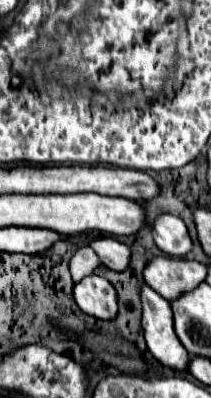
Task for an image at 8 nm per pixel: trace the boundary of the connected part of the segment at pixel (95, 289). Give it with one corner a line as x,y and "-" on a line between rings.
89,274
73,286
73,298
77,306
95,318
111,320
117,314
117,294
109,280

